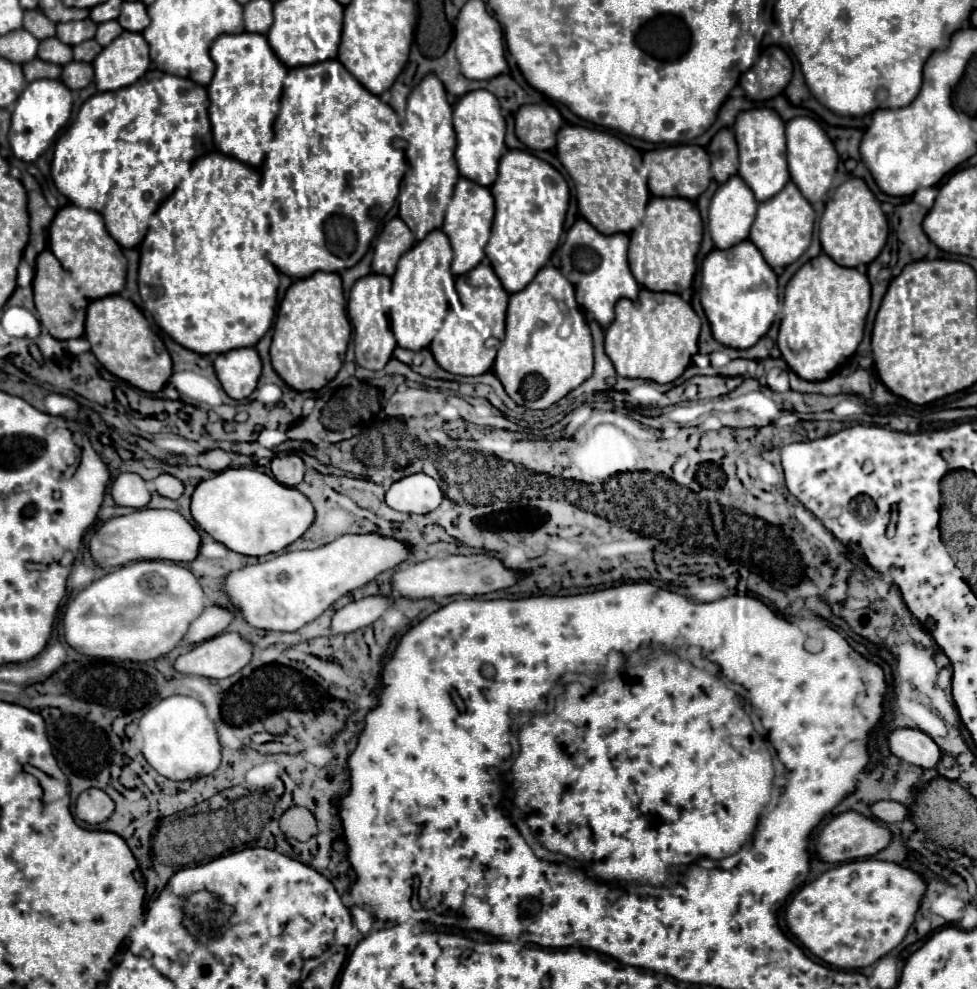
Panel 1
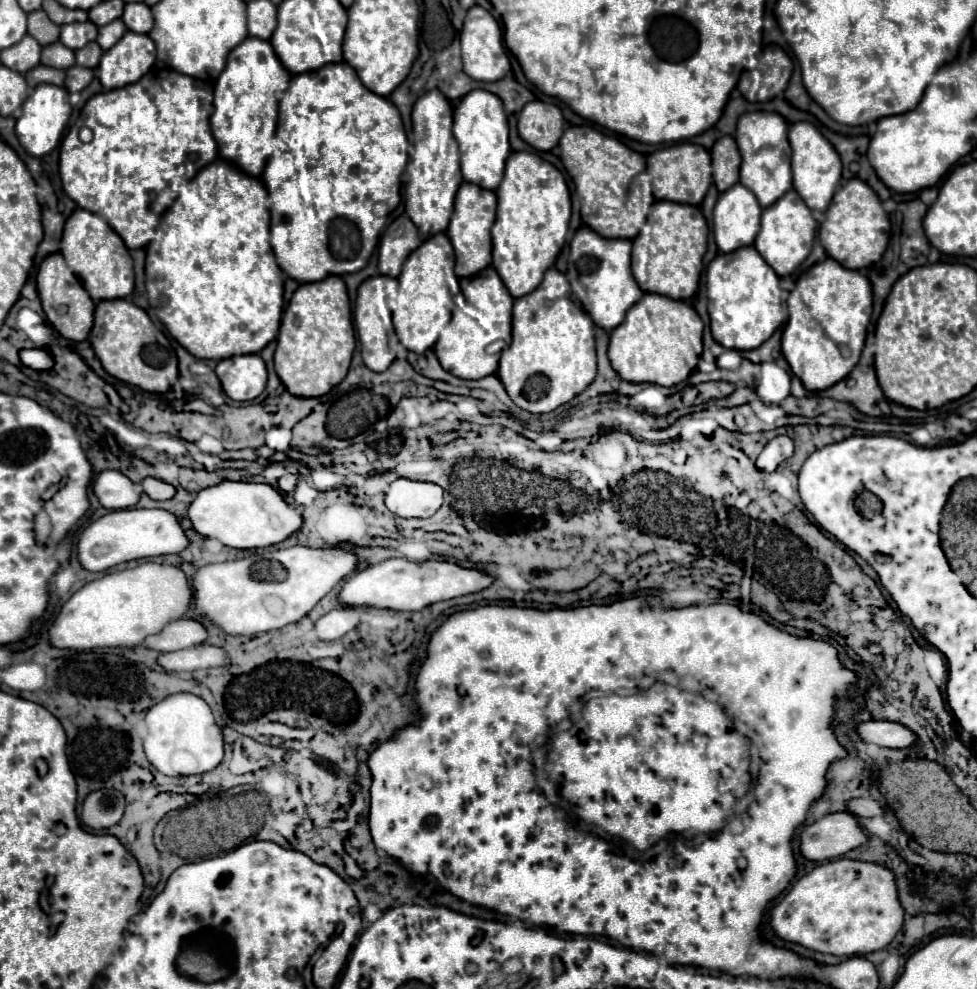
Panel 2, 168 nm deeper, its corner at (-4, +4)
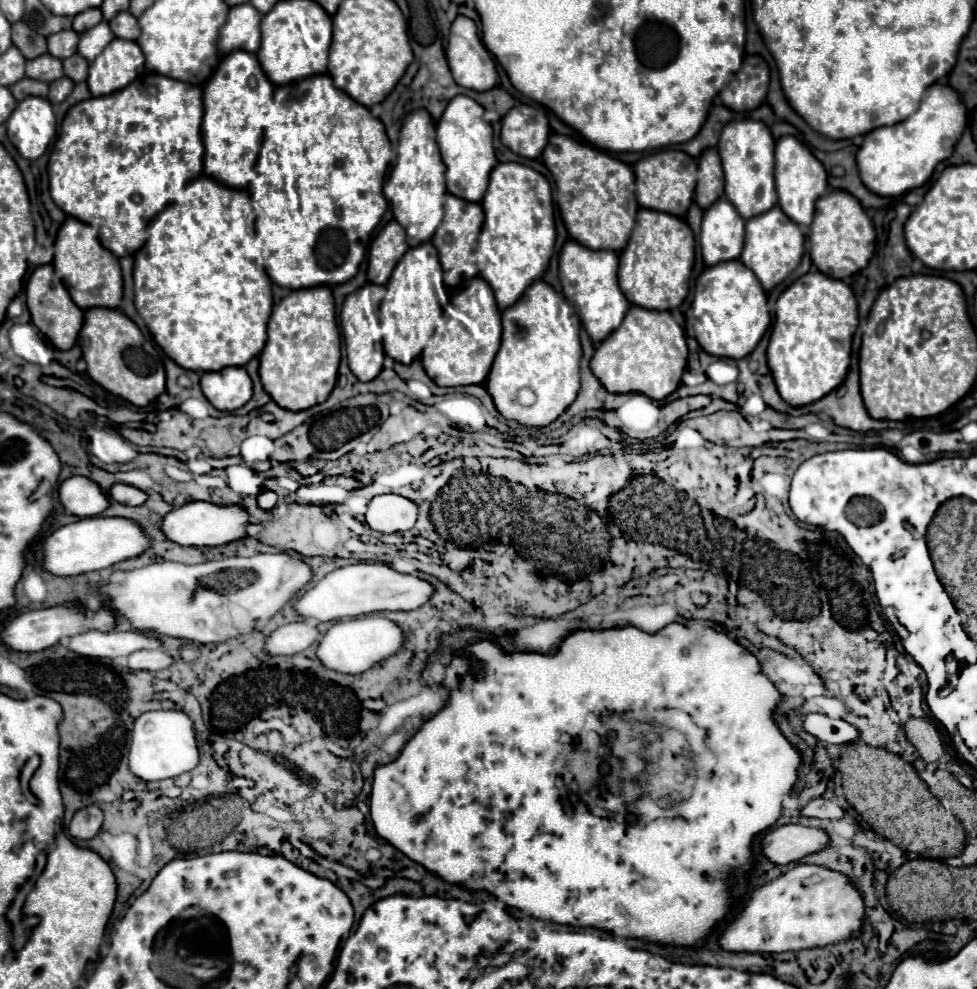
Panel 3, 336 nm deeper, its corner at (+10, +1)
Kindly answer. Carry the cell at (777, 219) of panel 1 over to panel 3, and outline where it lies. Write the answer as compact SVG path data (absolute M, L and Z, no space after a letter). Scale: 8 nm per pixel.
M773 207L771 211L761 213L745 223L745 247L741 253L741 263L757 275L765 291L771 291L799 265L805 253L803 241L805 237L801 229L779 207Z

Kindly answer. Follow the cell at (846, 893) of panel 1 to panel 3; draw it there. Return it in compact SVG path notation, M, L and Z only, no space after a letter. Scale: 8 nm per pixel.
M798 863L785 875L757 887L741 913L723 929L719 945L733 953L781 953L823 947L859 933L863 919L863 897L831 869Z

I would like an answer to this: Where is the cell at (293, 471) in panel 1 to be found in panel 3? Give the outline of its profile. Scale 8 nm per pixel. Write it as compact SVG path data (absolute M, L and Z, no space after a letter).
M265 491L265 493L261 493L261 495L257 497L257 505L259 505L259 509L263 509L263 511L271 511L271 509L277 505L277 495L275 495L273 491Z

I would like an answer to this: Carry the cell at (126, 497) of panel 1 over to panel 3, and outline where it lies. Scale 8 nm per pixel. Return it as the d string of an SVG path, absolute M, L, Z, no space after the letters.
M69 477L59 485L61 505L75 517L95 517L109 507L107 495L87 477Z

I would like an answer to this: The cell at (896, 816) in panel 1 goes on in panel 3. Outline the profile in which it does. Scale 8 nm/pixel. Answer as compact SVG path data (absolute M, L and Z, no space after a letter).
M817 797L801 807L801 815L817 819L841 819L845 815L845 809L841 809L837 801L827 801Z

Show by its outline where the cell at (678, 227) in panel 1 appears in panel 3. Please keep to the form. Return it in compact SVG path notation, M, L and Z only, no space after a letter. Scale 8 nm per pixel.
M639 209L629 245L619 253L619 287L633 305L653 311L671 311L687 297L693 257L693 231L683 219L661 211Z

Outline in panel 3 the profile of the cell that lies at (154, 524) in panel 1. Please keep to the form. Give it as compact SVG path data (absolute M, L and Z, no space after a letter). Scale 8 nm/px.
M89 517L55 529L43 539L43 569L53 575L79 575L111 567L145 551L149 539L133 521L121 517Z

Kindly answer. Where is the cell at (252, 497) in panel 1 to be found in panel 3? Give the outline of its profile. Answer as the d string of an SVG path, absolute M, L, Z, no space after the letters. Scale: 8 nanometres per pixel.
M193 501L183 507L171 509L161 521L161 531L169 541L183 545L183 547L185 545L213 547L213 545L225 545L229 541L245 537L247 535L245 527L249 525L247 519L249 519L249 515L245 513L245 509L241 509L237 505L225 507L225 505L213 505L213 503L205 503L205 501Z

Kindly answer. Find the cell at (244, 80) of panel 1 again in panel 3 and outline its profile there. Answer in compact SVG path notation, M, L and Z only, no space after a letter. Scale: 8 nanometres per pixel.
M233 51L225 55L213 73L211 81L203 91L203 173L229 185L233 189L245 189L251 183L253 167L257 161L257 153L261 149L263 127L257 115L257 109L265 105L273 97L273 85L265 77L257 57L247 51Z

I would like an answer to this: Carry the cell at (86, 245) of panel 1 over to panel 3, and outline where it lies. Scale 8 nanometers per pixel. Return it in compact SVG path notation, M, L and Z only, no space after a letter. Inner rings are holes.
M67 217L65 225L57 233L55 259L46 265L55 267L55 275L63 281L63 285L67 287L71 299L79 309L91 309L91 307L117 309L119 307L123 297L123 279L121 279L119 259L101 245L91 225L85 225L73 217ZM99 269L101 269L101 275L99 275Z

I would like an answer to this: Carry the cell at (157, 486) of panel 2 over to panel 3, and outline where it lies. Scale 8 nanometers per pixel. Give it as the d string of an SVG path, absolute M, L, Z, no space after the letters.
M113 483L109 489L109 499L123 503L123 505L143 505L147 495L143 491L139 491L137 487L125 485L125 483Z

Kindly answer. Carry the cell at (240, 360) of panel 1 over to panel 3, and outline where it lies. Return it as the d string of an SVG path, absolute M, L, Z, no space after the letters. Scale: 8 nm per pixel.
M243 367L201 375L201 391L219 411L235 411L251 399L251 379Z

